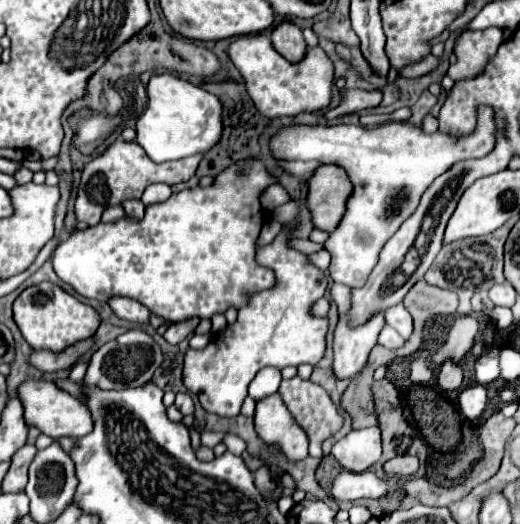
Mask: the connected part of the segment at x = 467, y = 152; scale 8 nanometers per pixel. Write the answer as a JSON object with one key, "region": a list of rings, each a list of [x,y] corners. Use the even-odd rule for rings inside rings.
{"region":[[[479,106],[475,130],[463,136],[441,130],[427,134],[421,126],[411,122],[387,122],[373,128],[357,124],[293,124],[279,128],[279,132],[269,138],[269,148],[277,160],[315,160],[321,164],[339,166],[347,172],[353,192],[345,204],[341,224],[325,242],[325,250],[331,254],[329,278],[349,288],[361,288],[377,264],[381,248],[413,214],[425,188],[429,188],[429,184],[453,164],[467,158],[487,156],[493,150],[495,140],[493,108]],[[399,198],[405,198],[405,202]],[[395,204],[399,206],[399,212],[395,212]]]}

